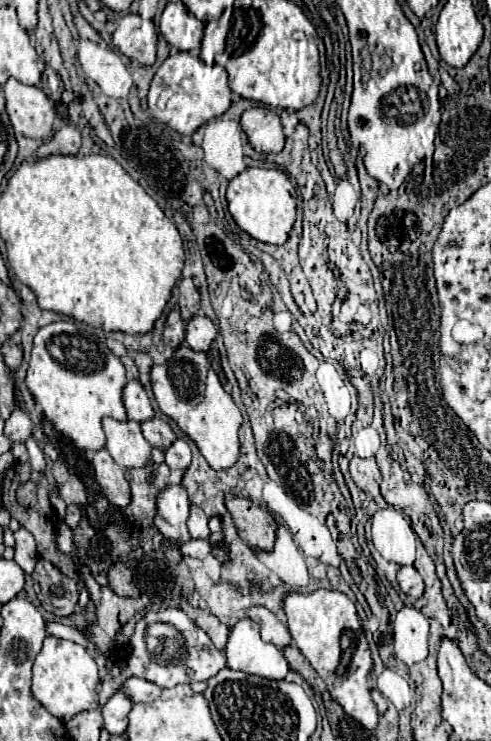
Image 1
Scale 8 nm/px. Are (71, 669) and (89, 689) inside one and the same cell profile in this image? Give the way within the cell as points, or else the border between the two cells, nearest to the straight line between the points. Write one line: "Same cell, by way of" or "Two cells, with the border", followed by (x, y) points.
Same cell, by way of (78, 682)

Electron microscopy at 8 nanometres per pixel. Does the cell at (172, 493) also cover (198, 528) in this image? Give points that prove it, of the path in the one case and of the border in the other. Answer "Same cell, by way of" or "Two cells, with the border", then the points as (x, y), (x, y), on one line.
Two cells, with the border (190, 505), (190, 513), (187, 521), (187, 527), (192, 539)

